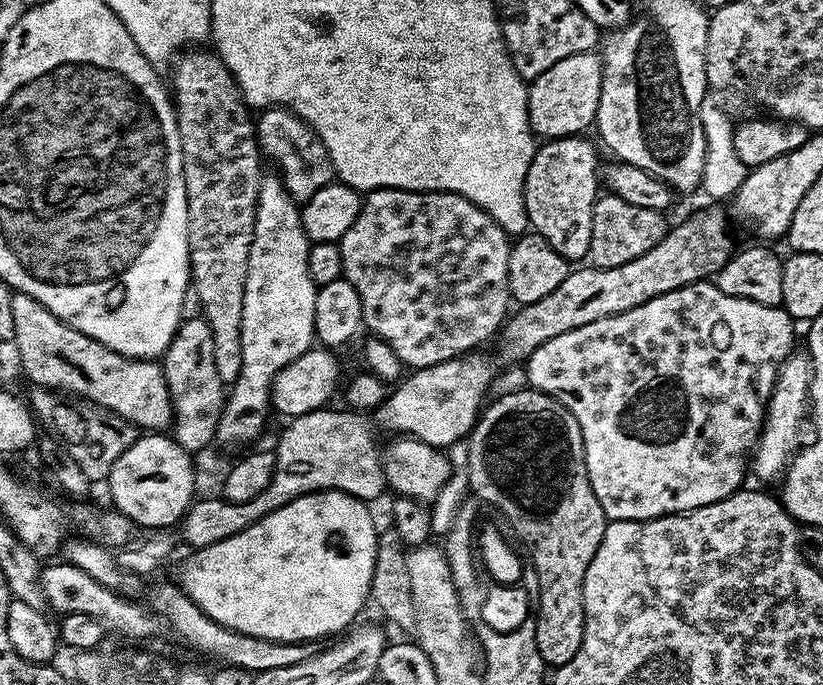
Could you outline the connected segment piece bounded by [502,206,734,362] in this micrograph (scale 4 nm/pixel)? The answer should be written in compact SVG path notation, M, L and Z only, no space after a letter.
M712 207L716 208L704 208L689 220L682 221L677 228L675 225L664 235L662 242L658 242L654 250L646 250L642 258L634 258L634 262L613 268L585 266L577 272L576 269L569 271L562 286L550 290L546 298L517 307L502 325L505 358L527 361L528 356L542 346L542 342L550 342L550 338L558 338L558 334L566 334L566 330L598 322L598 318L622 314L634 306L650 302L650 298L670 294L670 290L715 277L734 255L734 247L732 236L728 233L728 220L720 209L723 207Z

